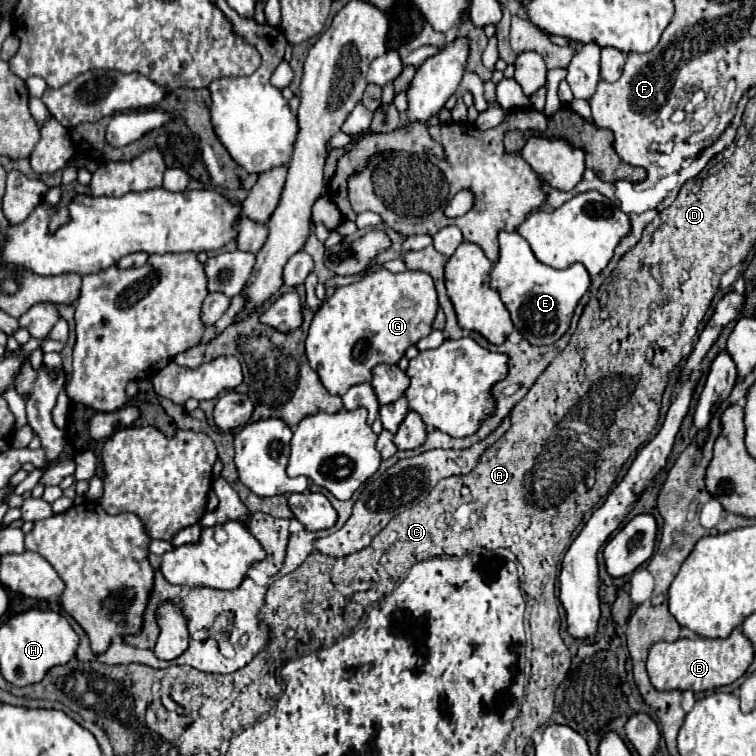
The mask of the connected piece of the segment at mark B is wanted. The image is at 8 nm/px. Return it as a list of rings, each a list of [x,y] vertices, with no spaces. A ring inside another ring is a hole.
[[[736,627],[732,635],[726,639],[696,637],[696,639],[678,639],[672,643],[668,641],[654,643],[648,651],[646,669],[652,685],[660,691],[692,689],[694,693],[698,693],[730,685],[732,681],[736,681],[740,675],[746,673],[748,665],[752,663],[752,657],[754,657],[754,647],[750,639]]]

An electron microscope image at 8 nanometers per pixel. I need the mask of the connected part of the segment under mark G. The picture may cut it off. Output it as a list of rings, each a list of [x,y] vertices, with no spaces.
[[[386,269],[370,275],[370,281],[358,281],[336,289],[336,293],[322,303],[316,311],[310,333],[306,339],[306,357],[310,367],[318,373],[324,387],[334,395],[344,395],[352,385],[368,383],[372,379],[372,367],[378,363],[398,363],[410,345],[416,345],[422,337],[430,335],[432,321],[436,317],[438,297],[432,277],[422,271],[390,273]]]

